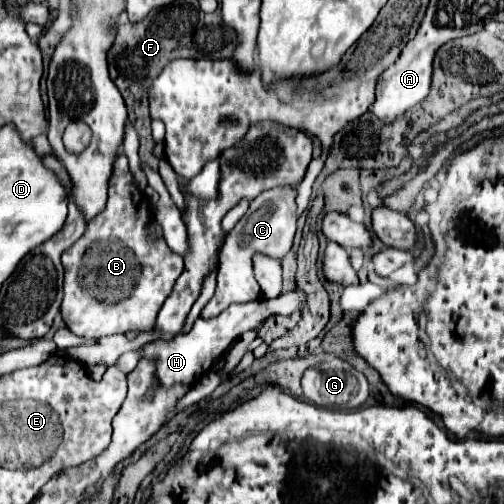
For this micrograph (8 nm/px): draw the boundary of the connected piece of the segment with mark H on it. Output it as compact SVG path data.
M292 289L276 299L256 299L250 303L234 303L228 309L224 309L220 315L212 317L212 319L204 319L198 317L190 329L190 333L186 335L178 335L174 339L156 339L150 343L144 343L138 349L140 359L150 359L156 367L154 379L156 385L144 395L146 401L154 399L154 391L156 387L162 389L172 389L174 385L182 385L184 389L192 389L192 385L200 379L200 375L204 375L206 365L214 365L216 359L220 359L230 347L232 343L240 337L240 333L246 333L250 329L256 329L258 325L262 325L270 315L292 315L294 311L302 311L306 305L306 293L302 289Z

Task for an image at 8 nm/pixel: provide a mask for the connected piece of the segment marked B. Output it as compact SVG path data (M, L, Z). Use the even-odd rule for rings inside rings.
M120 153L116 159L116 169L112 173L112 183L108 189L106 209L96 221L88 223L84 235L62 253L64 265L64 301L62 301L62 317L72 333L84 339L100 339L114 333L126 333L128 329L152 329L156 321L156 313L160 305L166 301L168 293L172 293L176 279L184 269L184 261L180 255L172 253L164 239L152 243L146 239L150 223L148 199L140 193L128 171L128 157Z

